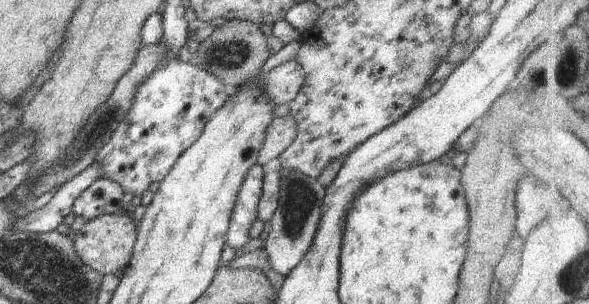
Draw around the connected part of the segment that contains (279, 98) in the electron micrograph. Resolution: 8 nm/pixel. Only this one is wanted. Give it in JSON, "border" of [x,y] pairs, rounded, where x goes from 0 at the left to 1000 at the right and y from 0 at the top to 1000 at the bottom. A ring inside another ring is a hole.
{"border":[[[494,197],[450,240],[445,253],[445,296],[470,349],[501,326],[516,283],[516,227],[504,197]]]}

